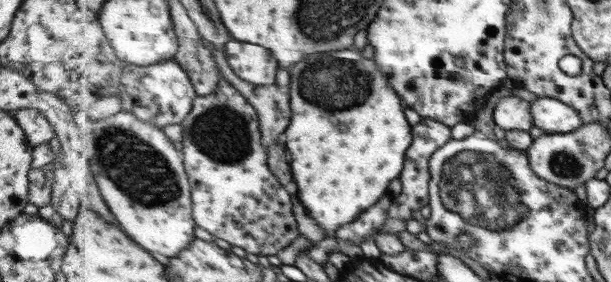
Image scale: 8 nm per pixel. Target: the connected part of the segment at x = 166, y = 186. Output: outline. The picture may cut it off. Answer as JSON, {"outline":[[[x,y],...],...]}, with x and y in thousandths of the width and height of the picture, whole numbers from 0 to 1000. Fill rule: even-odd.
{"outline":[[[200,394],[191,408],[187,408],[183,418],[170,426],[152,426],[139,422],[137,426],[137,479],[129,496],[129,514],[137,543],[134,557],[134,642],[147,642],[155,656],[160,656],[164,691],[170,699],[170,713],[177,720],[177,734],[187,748],[190,777],[196,784],[200,812],[219,848],[219,855],[229,855],[229,869],[236,869],[245,897],[262,897],[265,908],[272,908],[278,918],[290,911],[295,897],[300,897],[303,883],[313,876],[316,855],[322,844],[321,809],[322,791],[319,780],[319,762],[316,759],[316,684],[313,642],[309,638],[309,621],[306,610],[306,592],[303,589],[300,535],[288,528],[288,514],[282,500],[280,486],[275,486],[272,465],[257,447],[255,440],[239,436],[232,422],[223,415],[219,401]]]}

